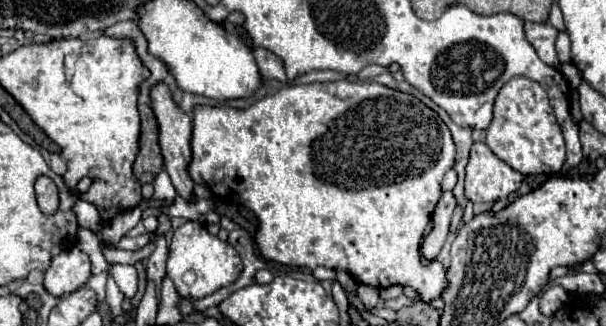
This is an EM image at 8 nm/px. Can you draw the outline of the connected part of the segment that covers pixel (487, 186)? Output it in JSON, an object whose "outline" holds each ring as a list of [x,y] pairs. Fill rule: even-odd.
{"outline":[[[474,143],[466,165],[466,199],[472,203],[498,201],[514,193],[522,183],[522,175],[498,159],[486,143]]]}

